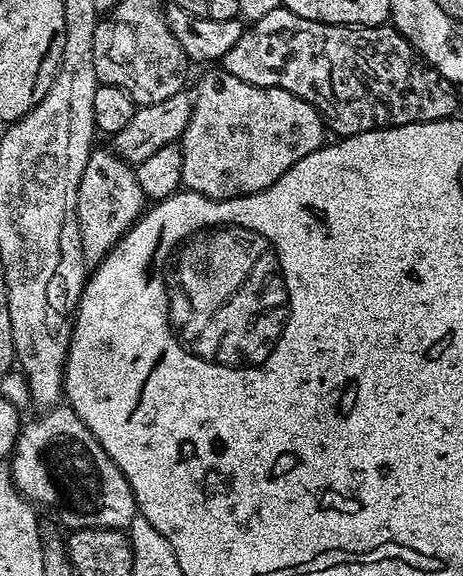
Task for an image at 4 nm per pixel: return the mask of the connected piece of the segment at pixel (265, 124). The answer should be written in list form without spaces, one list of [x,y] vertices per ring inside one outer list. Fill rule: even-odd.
[[[210,67],[192,89],[194,106],[188,119],[188,127],[182,132],[182,185],[191,193],[211,197],[213,201],[223,201],[233,197],[247,197],[264,191],[291,169],[304,155],[321,149],[324,144],[324,122],[322,116],[307,101],[283,89],[256,87],[228,75],[220,67]]]

